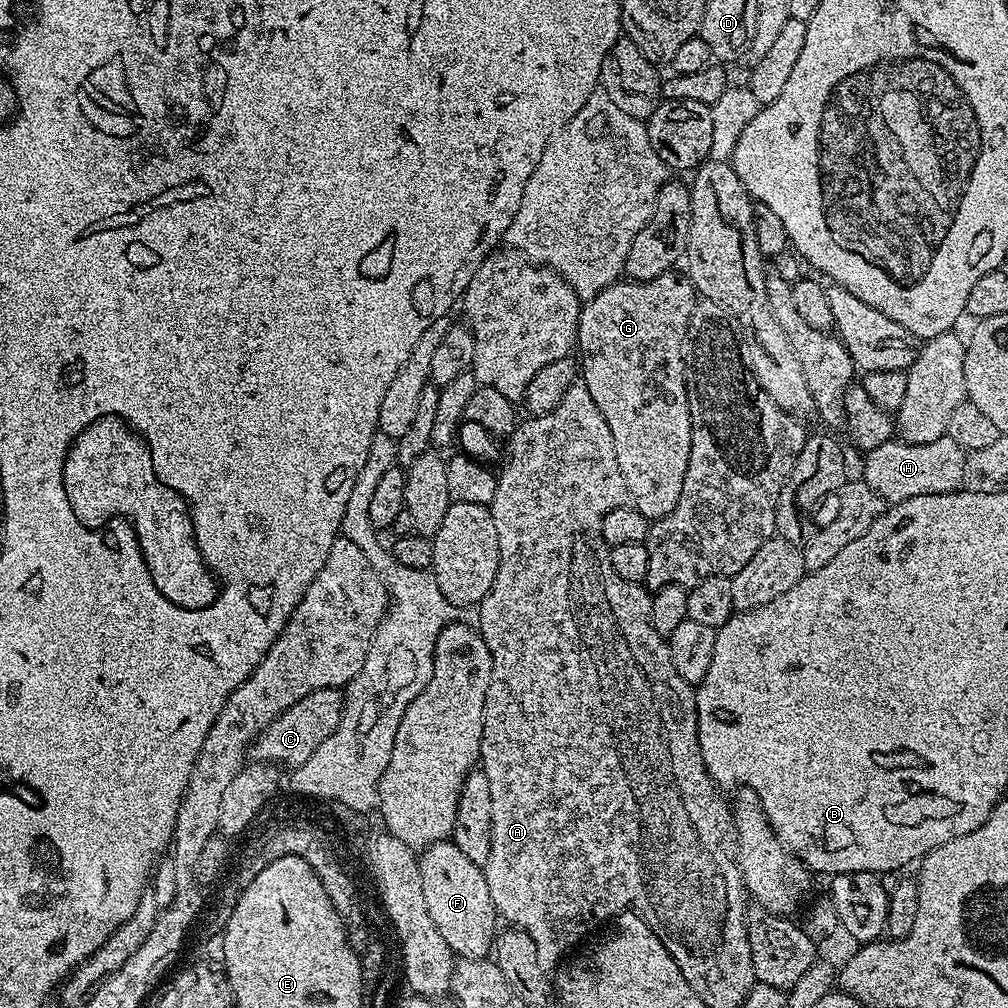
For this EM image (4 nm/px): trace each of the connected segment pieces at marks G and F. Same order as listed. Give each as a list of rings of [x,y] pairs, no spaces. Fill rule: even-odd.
[[[675,271],[666,272],[658,278],[649,280],[629,280],[621,279],[619,282],[603,288],[593,300],[587,301],[581,307],[580,321],[576,331],[576,344],[578,352],[578,364],[582,369],[582,382],[590,390],[590,398],[602,410],[602,418],[606,418],[606,426],[610,426],[610,434],[614,434],[614,454],[618,462],[618,470],[622,470],[622,478],[628,487],[628,500],[631,507],[638,509],[649,520],[661,520],[666,514],[674,510],[678,498],[682,494],[682,482],[686,478],[686,466],[690,458],[690,438],[692,437],[692,423],[690,422],[690,406],[688,405],[688,395],[684,385],[684,339],[688,323],[692,317],[692,311],[698,299],[698,293],[692,286],[687,275],[676,276]]]
[[[451,840],[440,841],[423,849],[417,864],[426,910],[453,955],[466,960],[487,959],[494,948],[494,926],[498,924],[498,917],[483,869],[471,862]]]

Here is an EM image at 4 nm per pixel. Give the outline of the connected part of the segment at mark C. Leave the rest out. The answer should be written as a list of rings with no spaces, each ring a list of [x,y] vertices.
[[[323,688],[312,691],[283,711],[266,730],[259,733],[249,745],[249,759],[255,763],[274,763],[286,768],[300,768],[314,754],[322,742],[337,729],[340,712],[344,705],[344,694],[339,688]]]

